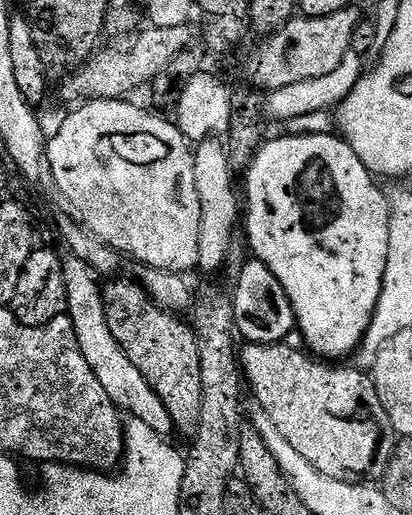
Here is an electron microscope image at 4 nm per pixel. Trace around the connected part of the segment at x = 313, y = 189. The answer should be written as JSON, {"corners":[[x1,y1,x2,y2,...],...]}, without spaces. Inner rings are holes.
{"corners":[[335,133,328,135,287,135,287,136,279,136,280,138,276,138,271,142,271,140,265,141,263,145,261,145,260,149,256,151,255,158,252,159,247,171,246,177,248,177,248,183,245,184,244,190,248,193,248,246,247,249,251,251,253,250,255,261,261,262,262,264,266,264,266,268,270,268,270,272,274,272,274,276,278,280,278,284,282,284,282,288,286,292,286,296,290,300,290,304,294,308,294,312,296,313,296,325,298,327,298,331,301,336,304,338,304,346,307,347,309,351,313,355,319,356,324,360,336,360,332,358,342,358,338,360,344,360,344,357,347,354,350,356,355,355,357,351,360,349,360,343,362,342,364,335,367,332,367,329,370,328,370,324,372,322,372,317,375,314,376,305,379,302,379,296,382,292,383,288,383,276,386,275,386,262,387,262,387,253,390,249,390,220,388,219,388,199,386,197,385,191,380,191,378,187,376,187,377,179,368,171,367,168,362,164,362,160,358,160,358,156,354,152,354,148,349,144,349,142,344,141,343,137,337,136]]}

